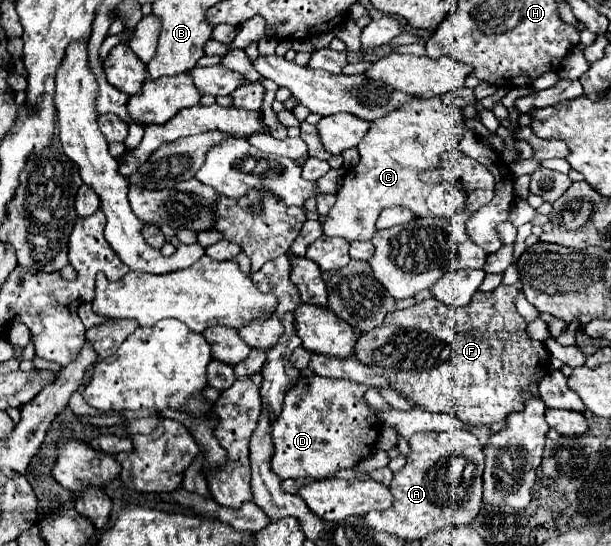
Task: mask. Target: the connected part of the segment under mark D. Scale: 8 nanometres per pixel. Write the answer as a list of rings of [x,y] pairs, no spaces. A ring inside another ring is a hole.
[[[301,377],[295,387],[285,393],[281,415],[273,423],[275,453],[271,459],[273,471],[281,479],[327,479],[339,469],[351,469],[361,459],[371,455],[379,437],[379,419],[367,407],[363,393],[365,385],[329,377]]]

